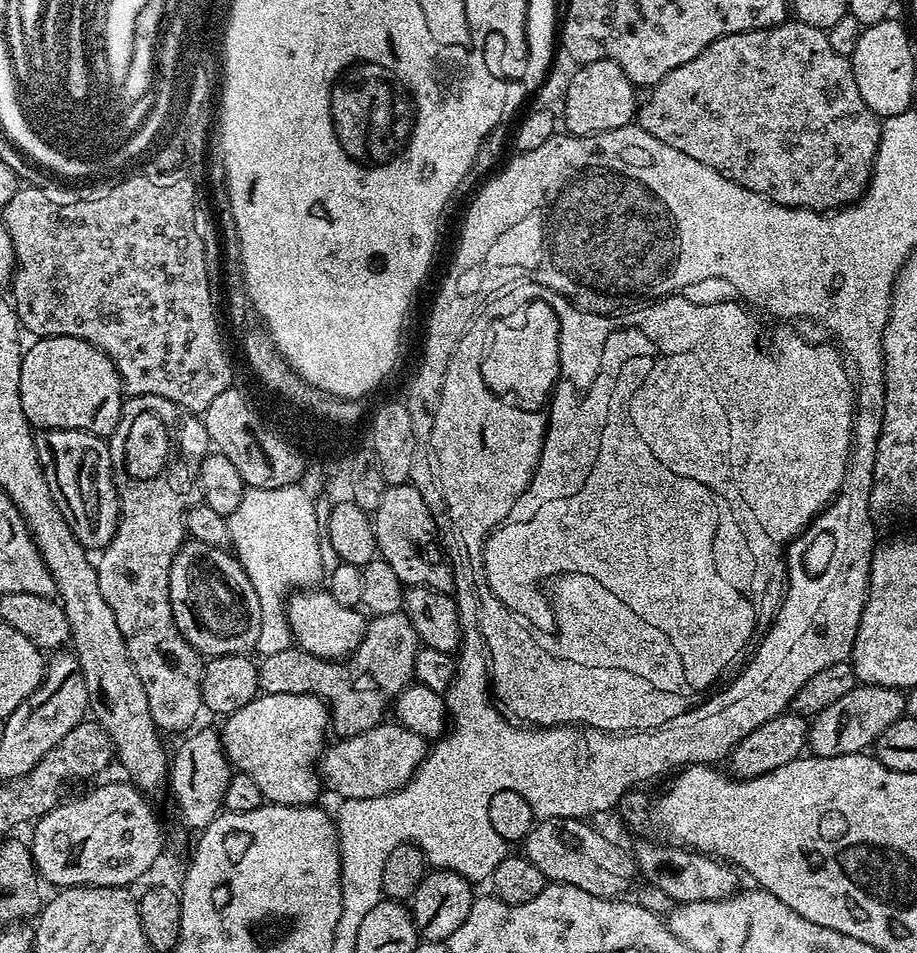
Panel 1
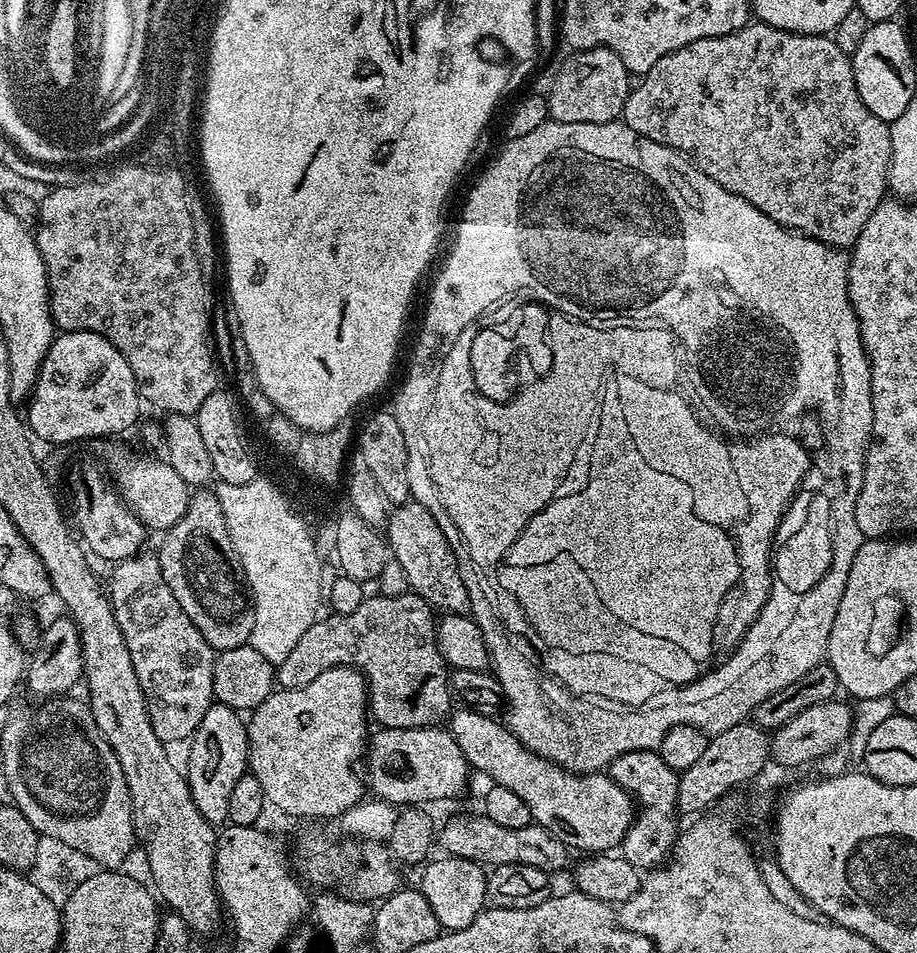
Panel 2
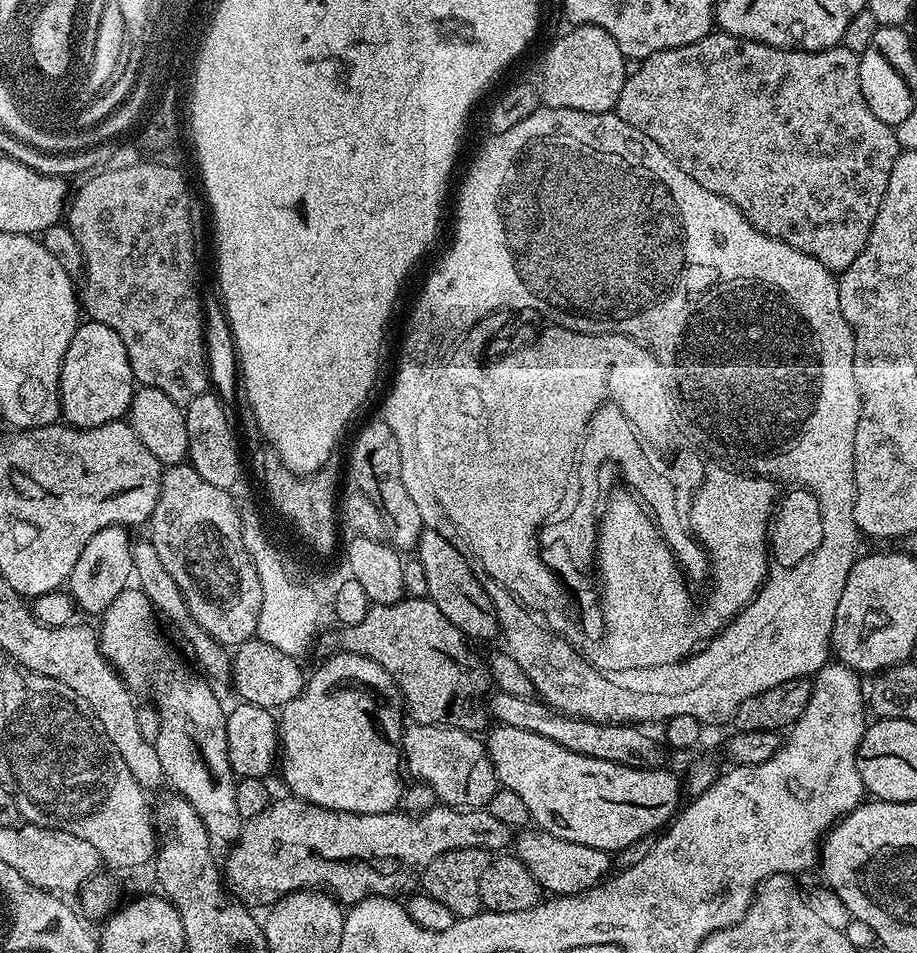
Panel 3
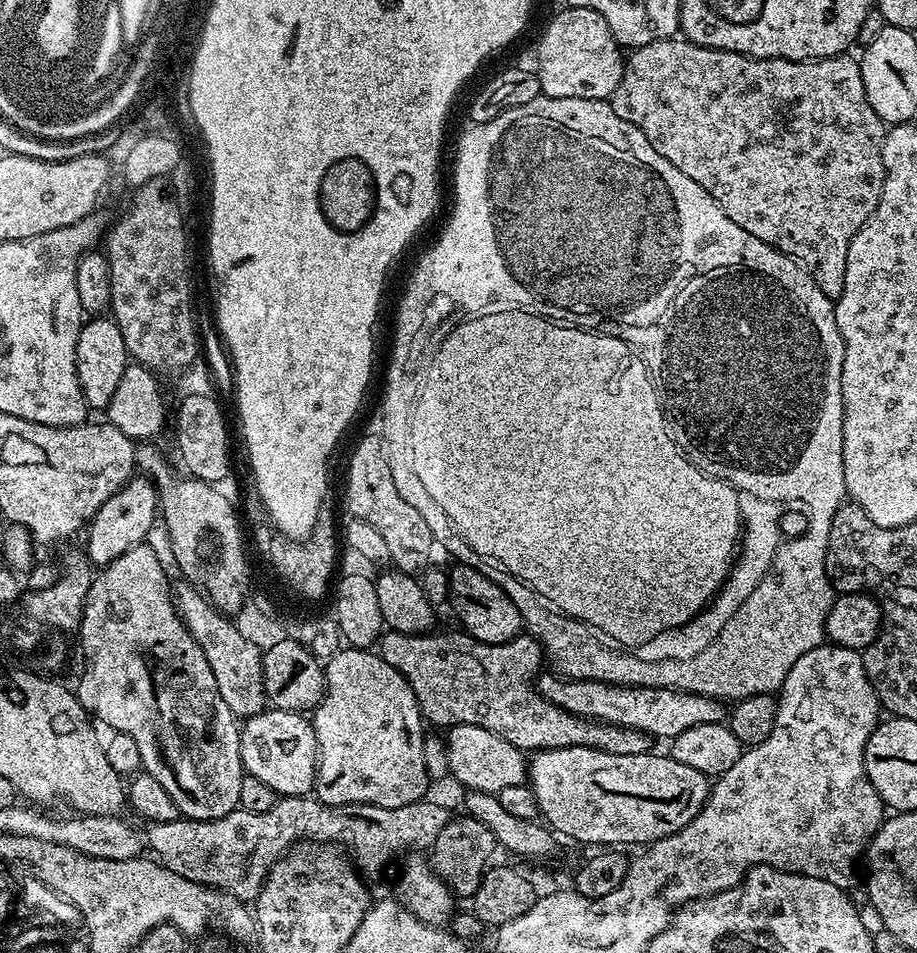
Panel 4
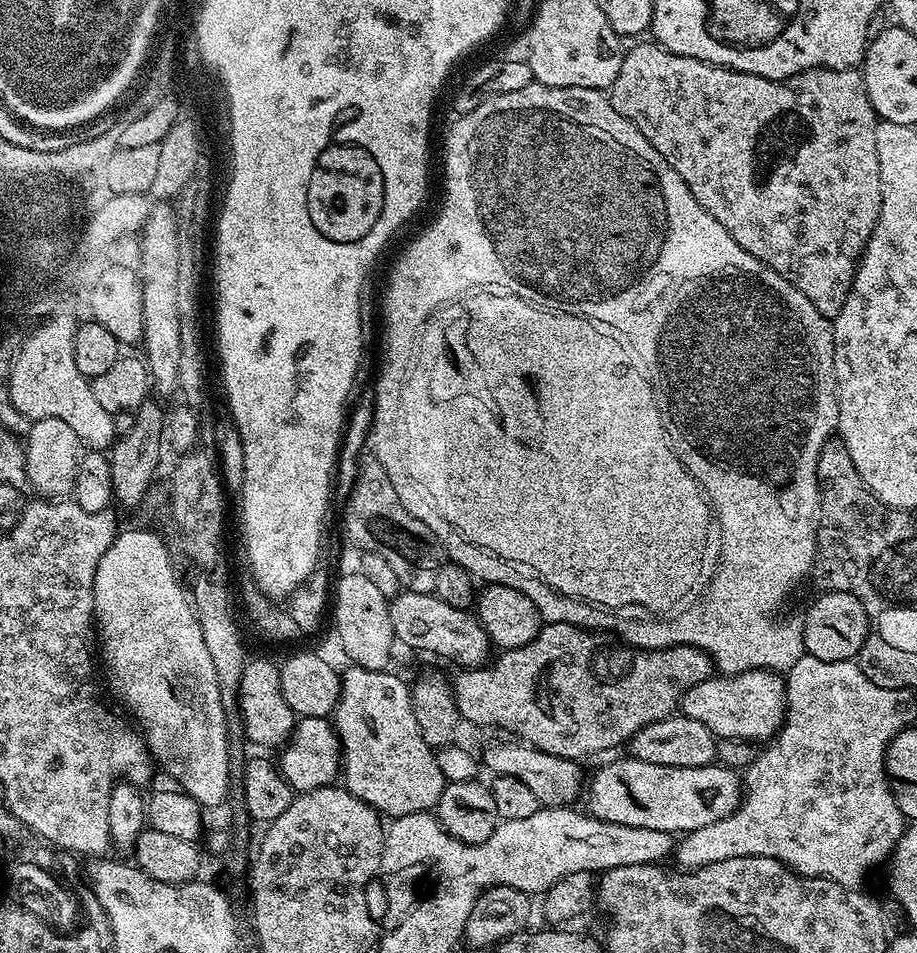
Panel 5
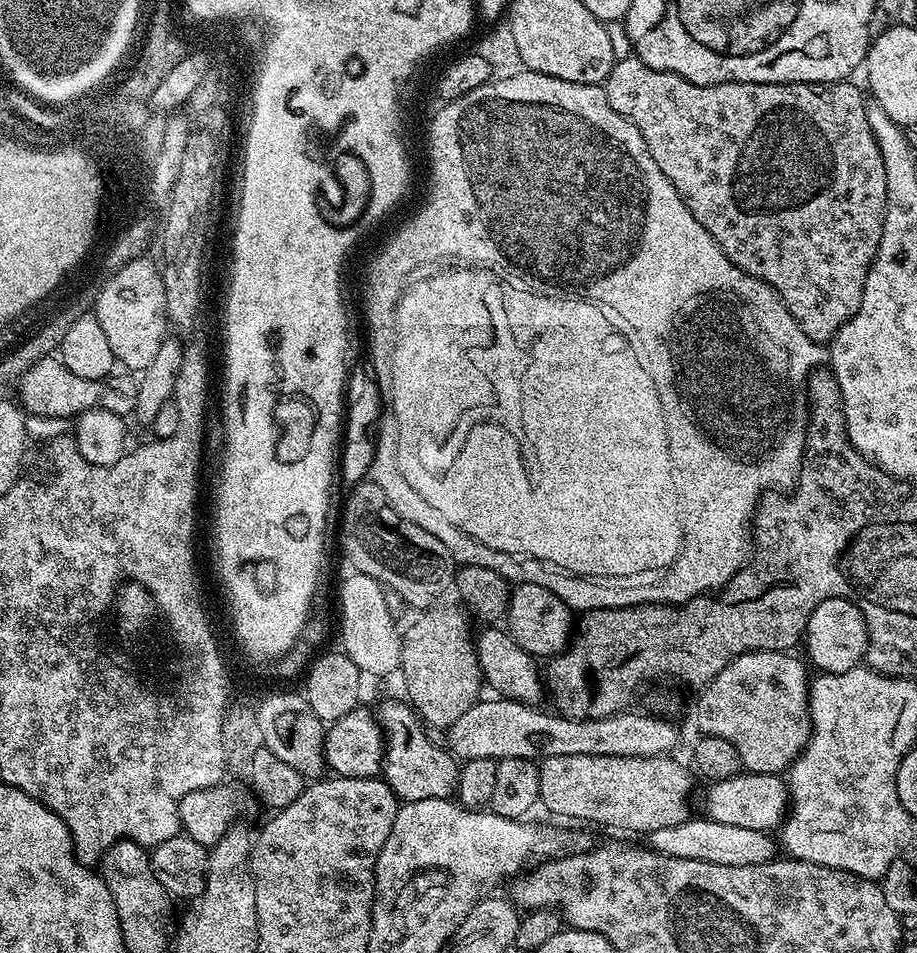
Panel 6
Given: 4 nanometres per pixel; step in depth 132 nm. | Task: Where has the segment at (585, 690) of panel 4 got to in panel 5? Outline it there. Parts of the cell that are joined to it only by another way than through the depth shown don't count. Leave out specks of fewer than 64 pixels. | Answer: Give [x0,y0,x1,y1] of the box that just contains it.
[679,668,788,742]

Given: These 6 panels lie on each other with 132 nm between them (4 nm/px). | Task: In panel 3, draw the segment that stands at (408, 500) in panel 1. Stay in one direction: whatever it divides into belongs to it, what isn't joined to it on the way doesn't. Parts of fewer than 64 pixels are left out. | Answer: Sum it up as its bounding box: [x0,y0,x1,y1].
[414,528,500,641]

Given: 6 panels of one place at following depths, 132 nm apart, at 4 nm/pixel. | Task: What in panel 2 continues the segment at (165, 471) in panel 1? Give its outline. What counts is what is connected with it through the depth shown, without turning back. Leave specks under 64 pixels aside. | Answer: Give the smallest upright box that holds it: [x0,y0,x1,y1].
[106,554,217,746]

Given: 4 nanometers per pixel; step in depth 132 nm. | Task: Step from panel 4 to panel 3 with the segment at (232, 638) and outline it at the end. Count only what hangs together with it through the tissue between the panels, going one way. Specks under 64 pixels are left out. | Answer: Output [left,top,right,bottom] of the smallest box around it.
[132,538,232,682]

